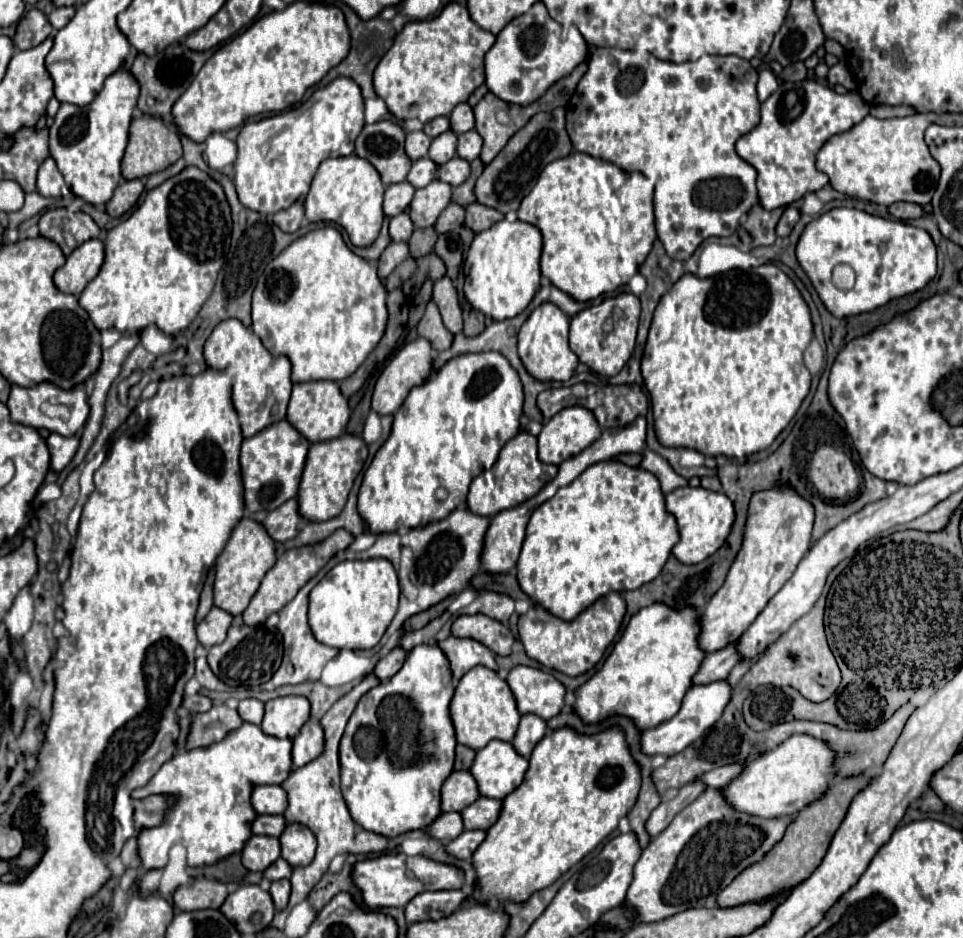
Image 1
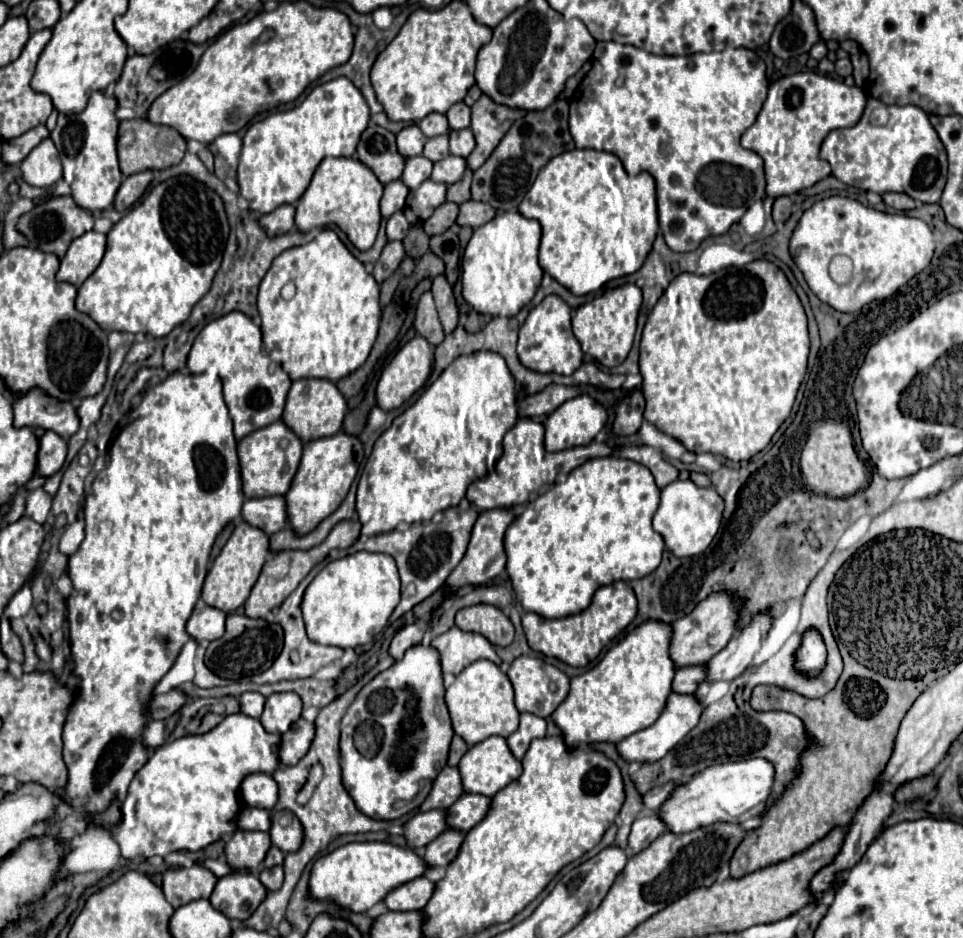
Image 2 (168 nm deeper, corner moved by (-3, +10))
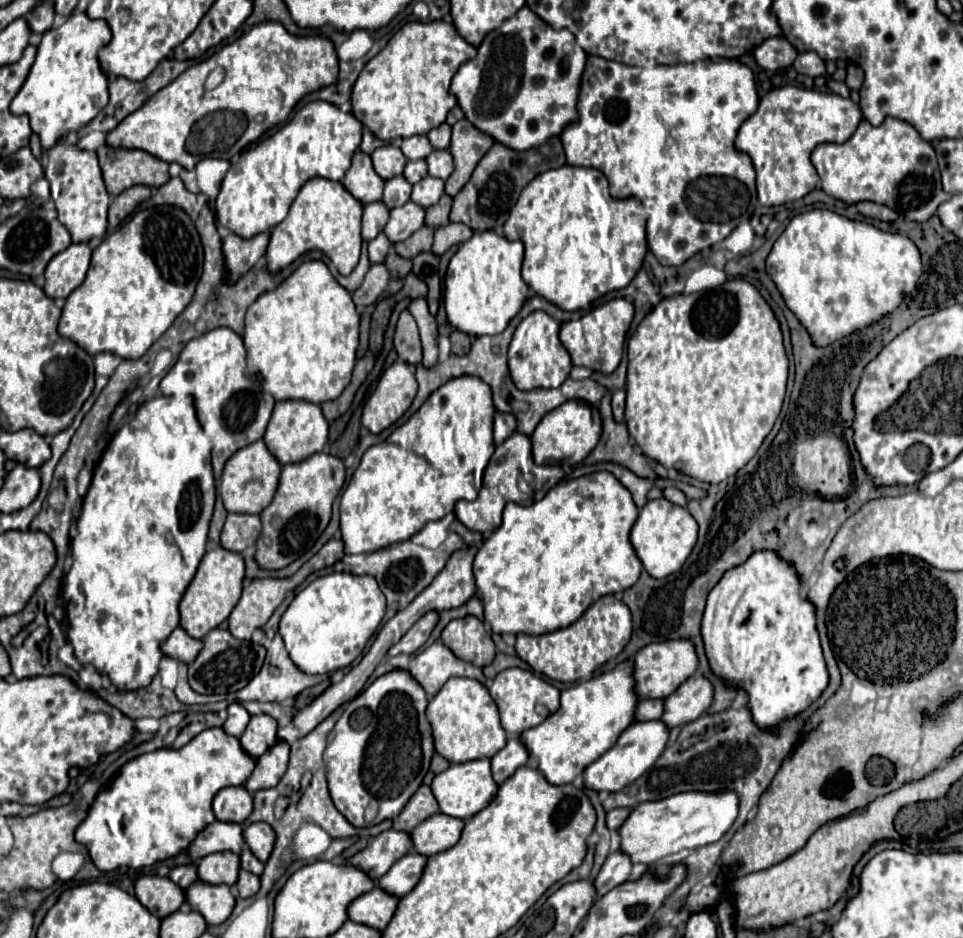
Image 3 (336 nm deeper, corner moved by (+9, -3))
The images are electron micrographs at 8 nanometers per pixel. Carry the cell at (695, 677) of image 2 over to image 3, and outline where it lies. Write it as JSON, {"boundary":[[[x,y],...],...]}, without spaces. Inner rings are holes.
{"boundary":[[[648,699],[648,701],[640,701],[634,709],[634,723],[638,721],[654,721],[660,719],[664,711],[664,701],[660,699]]]}

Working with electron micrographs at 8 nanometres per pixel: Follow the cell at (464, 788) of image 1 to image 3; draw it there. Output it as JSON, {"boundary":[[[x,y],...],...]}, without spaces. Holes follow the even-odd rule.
{"boundary":[[[420,785],[420,789],[410,797],[408,805],[392,819],[392,829],[410,833],[418,823],[438,813],[438,803],[428,785]]]}

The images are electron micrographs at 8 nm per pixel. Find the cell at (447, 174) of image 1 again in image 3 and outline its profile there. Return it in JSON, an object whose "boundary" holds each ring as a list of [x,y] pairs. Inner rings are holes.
{"boundary":[[[424,177],[422,181],[418,181],[414,187],[412,187],[412,201],[420,207],[430,207],[434,205],[444,193],[444,181],[442,179],[436,179],[436,177]]]}

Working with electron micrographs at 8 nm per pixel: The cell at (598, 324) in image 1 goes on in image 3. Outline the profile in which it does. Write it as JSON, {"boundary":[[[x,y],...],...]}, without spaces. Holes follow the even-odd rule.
{"boundary":[[[612,299],[612,301],[592,309],[590,313],[580,317],[578,321],[562,323],[562,327],[560,327],[560,341],[568,349],[574,365],[594,367],[594,369],[610,375],[618,367],[618,363],[622,359],[624,339],[626,339],[626,333],[630,329],[632,317],[634,317],[634,305],[630,301],[626,301],[626,299]]]}

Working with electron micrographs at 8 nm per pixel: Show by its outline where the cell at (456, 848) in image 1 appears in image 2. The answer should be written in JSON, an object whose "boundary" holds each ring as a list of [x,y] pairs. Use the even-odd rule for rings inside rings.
{"boundary":[[[446,828],[436,840],[430,842],[430,846],[424,848],[424,852],[422,852],[424,862],[430,868],[432,866],[448,866],[456,858],[456,852],[460,850],[464,836],[466,836],[466,832],[462,832],[462,830]]]}

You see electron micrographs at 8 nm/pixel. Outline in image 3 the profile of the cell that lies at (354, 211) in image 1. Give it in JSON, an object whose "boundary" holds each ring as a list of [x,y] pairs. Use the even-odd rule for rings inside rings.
{"boundary":[[[322,177],[310,179],[294,199],[288,217],[270,231],[270,243],[264,255],[268,269],[272,269],[272,273],[278,273],[280,269],[294,263],[300,255],[318,249],[332,261],[340,275],[350,275],[360,257],[360,217],[360,201],[356,201],[342,183]]]}

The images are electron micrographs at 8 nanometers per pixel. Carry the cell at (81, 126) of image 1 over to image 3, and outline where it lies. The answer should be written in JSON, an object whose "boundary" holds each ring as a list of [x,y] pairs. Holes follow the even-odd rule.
{"boundary":[[[60,141],[48,151],[46,177],[52,187],[52,201],[58,209],[58,219],[68,229],[72,243],[88,243],[94,237],[102,239],[108,227],[106,215],[110,195],[104,187],[96,153],[80,151],[76,145],[66,145],[66,141]]]}

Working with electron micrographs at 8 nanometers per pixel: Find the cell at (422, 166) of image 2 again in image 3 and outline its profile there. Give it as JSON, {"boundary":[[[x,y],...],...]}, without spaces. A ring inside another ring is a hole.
{"boundary":[[[402,175],[400,177],[392,177],[392,179],[386,181],[382,203],[388,209],[400,207],[400,205],[404,205],[410,199],[410,193],[412,193],[412,185]]]}

